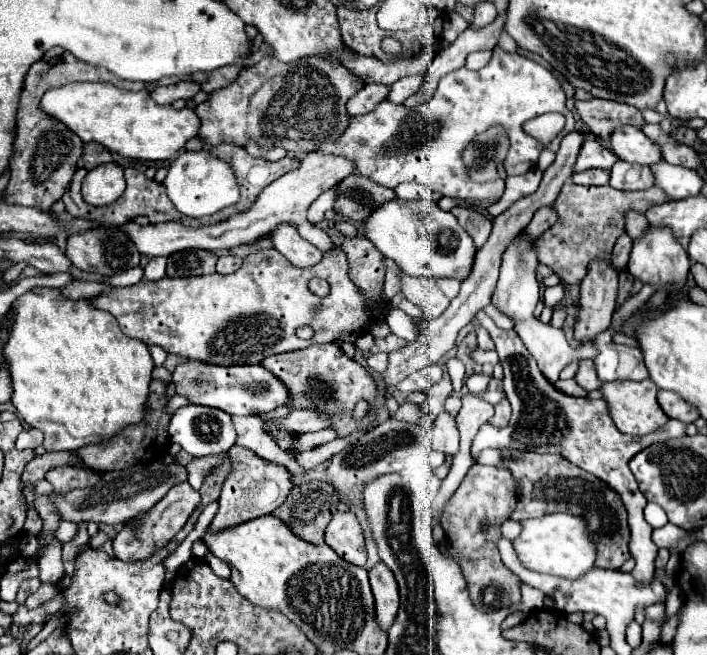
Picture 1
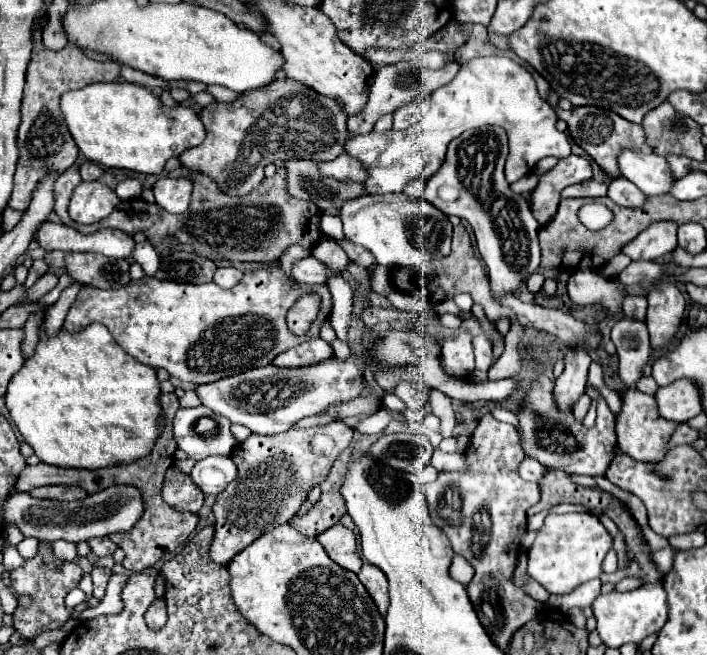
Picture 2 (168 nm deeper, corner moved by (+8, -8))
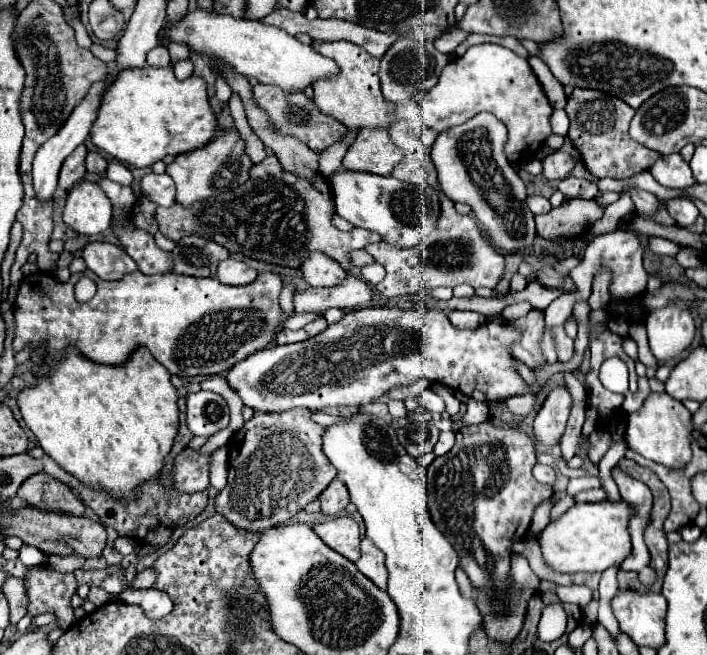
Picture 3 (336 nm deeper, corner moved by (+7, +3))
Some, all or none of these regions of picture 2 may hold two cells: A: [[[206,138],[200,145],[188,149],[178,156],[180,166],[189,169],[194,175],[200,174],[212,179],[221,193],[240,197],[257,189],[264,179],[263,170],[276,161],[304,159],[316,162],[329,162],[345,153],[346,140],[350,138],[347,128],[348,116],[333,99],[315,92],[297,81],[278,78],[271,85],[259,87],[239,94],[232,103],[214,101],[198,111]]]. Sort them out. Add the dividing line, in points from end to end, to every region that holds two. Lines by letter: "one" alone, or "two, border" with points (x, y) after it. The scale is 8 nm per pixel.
A: one

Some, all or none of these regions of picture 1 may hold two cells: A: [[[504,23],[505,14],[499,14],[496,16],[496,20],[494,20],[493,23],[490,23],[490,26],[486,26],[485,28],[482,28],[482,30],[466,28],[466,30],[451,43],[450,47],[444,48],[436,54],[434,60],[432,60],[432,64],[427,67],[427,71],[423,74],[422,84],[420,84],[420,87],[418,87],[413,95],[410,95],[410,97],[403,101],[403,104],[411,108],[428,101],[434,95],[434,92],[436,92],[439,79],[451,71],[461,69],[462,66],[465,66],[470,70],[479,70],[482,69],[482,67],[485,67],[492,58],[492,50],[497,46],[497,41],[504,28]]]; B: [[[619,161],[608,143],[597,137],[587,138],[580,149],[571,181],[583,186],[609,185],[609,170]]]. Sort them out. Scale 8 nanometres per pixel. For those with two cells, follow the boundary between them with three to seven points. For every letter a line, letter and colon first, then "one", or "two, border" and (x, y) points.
A: two, border (491, 50), (472, 51), (465, 59), (465, 65)
B: two, border (608, 171), (596, 167), (585, 168), (575, 172)

